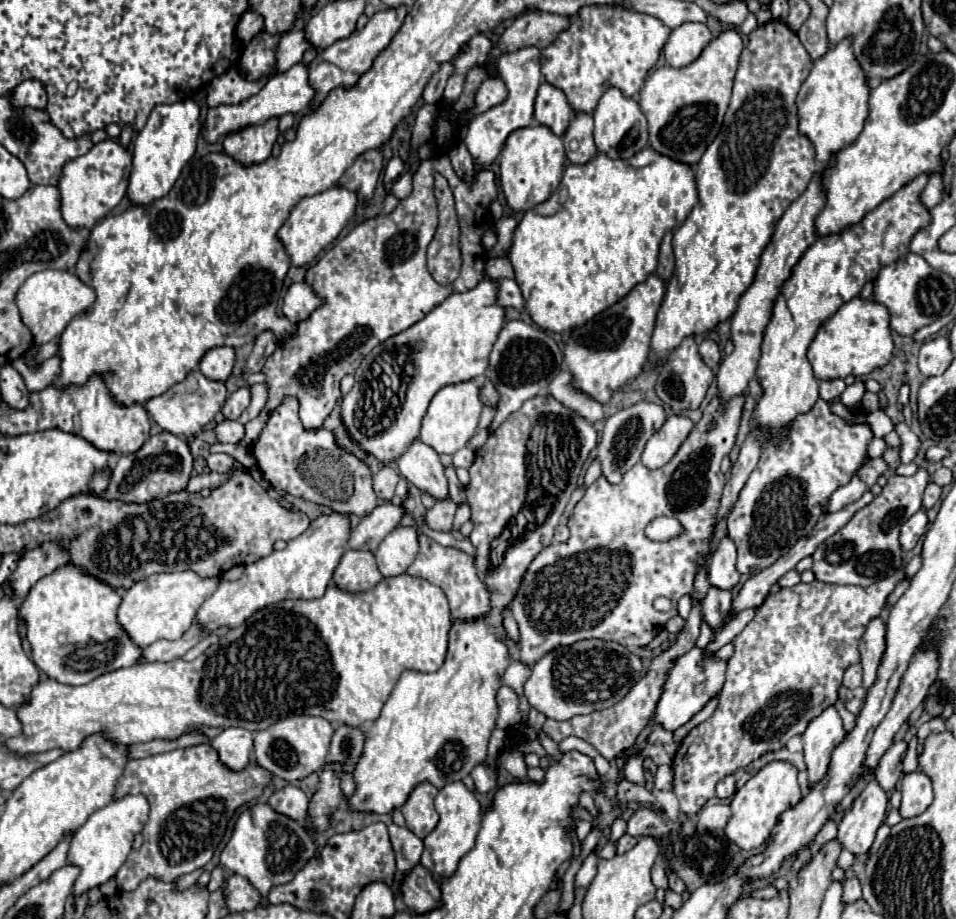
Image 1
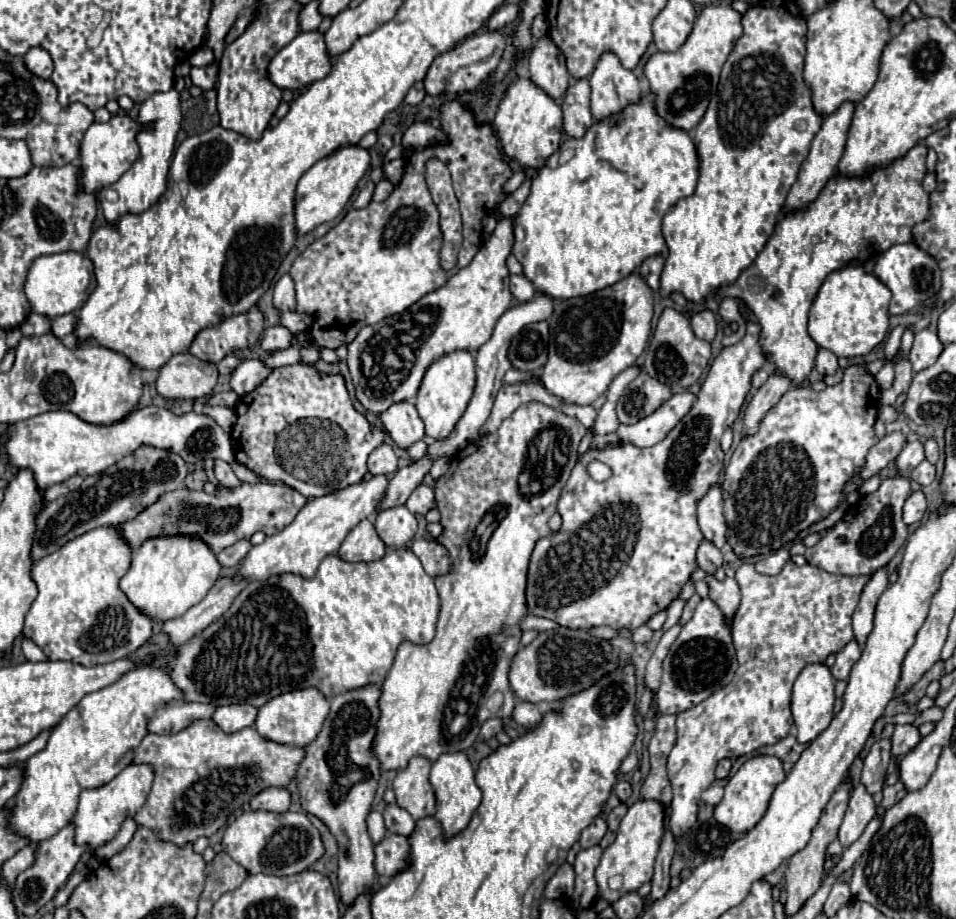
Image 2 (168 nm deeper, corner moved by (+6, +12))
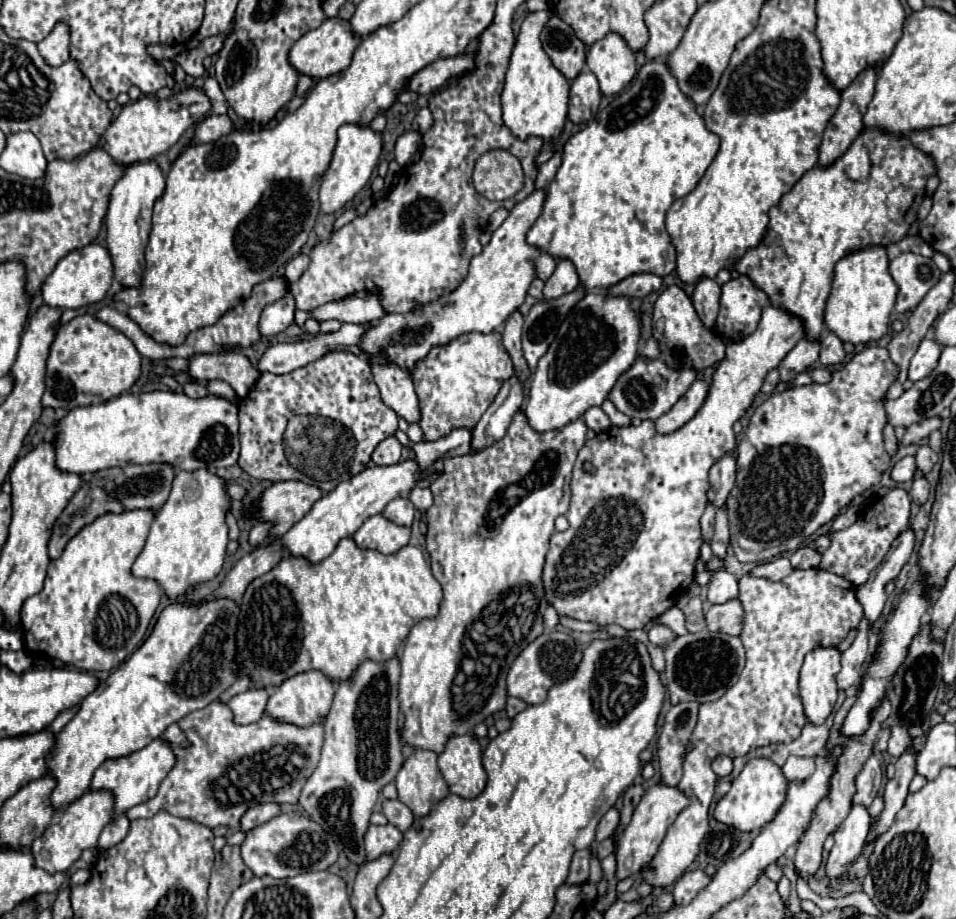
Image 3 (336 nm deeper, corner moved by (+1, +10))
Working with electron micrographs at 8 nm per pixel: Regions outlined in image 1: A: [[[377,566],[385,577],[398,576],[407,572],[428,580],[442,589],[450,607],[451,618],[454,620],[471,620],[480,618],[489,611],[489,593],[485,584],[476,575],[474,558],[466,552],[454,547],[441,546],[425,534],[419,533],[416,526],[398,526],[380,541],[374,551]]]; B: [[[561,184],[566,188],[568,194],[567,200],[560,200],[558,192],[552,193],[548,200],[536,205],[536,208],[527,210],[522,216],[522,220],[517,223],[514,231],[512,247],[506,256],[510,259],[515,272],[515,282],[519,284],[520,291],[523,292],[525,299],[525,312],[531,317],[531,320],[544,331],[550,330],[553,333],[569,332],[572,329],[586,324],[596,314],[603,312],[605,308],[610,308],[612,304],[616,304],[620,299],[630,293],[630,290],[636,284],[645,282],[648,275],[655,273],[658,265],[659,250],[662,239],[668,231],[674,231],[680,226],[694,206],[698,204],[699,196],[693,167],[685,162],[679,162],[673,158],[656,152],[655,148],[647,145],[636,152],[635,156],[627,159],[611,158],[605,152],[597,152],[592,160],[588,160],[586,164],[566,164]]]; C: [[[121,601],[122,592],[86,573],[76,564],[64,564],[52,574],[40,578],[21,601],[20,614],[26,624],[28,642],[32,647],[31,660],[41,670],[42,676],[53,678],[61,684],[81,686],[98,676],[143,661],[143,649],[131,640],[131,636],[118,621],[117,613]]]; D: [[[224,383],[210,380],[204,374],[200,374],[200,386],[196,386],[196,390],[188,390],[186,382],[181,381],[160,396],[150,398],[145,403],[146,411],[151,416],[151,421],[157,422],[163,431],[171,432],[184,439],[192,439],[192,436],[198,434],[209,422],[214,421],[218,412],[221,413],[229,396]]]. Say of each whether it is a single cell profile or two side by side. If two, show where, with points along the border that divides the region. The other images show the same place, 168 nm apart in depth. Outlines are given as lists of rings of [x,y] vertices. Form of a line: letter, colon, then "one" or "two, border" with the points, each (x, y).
A: two, border (419, 533), (418, 551), (406, 569), (407, 571)
B: one
C: one
D: one

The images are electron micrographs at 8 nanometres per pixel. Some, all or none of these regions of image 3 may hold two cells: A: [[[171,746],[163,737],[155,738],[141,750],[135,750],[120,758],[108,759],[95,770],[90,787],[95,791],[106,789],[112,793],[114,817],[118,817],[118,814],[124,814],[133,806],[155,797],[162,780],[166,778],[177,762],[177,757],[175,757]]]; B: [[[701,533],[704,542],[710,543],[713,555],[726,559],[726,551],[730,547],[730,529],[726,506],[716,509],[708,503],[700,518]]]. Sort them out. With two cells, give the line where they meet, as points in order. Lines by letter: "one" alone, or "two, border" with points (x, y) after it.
A: one
B: two, border (717, 509), (715, 511), (710, 543)

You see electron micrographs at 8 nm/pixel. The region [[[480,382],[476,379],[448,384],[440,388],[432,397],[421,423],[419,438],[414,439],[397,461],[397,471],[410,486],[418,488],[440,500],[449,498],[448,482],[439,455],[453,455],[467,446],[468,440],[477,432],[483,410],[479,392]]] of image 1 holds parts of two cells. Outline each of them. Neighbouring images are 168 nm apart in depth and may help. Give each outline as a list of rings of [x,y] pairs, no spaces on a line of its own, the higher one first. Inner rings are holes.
[[[476,379],[448,384],[440,388],[432,397],[421,423],[419,438],[441,454],[453,455],[467,446],[468,440],[477,432],[483,410],[479,392],[480,382]]]
[[[420,438],[414,439],[397,461],[397,471],[410,486],[440,500],[449,498],[444,466],[436,451]]]

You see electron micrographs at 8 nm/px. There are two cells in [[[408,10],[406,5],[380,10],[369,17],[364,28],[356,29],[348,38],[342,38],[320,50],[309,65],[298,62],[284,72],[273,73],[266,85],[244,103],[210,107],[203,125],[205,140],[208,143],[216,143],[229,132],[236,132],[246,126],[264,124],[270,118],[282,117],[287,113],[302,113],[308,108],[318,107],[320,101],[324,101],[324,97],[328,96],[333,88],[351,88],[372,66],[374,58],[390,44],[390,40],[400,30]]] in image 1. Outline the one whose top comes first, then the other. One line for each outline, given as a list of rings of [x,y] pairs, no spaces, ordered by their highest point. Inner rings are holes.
[[[406,5],[380,10],[369,17],[364,28],[354,30],[348,38],[342,38],[318,52],[309,64],[309,81],[316,92],[312,107],[318,107],[320,101],[324,101],[324,97],[328,96],[333,88],[339,86],[351,88],[356,84],[360,76],[372,66],[374,58],[390,44],[390,40],[400,30],[408,10]]]
[[[298,62],[284,72],[273,73],[266,85],[244,103],[210,107],[203,125],[203,136],[208,143],[216,143],[229,132],[236,132],[246,126],[264,124],[270,118],[282,117],[287,113],[302,113],[312,108],[314,97],[316,92],[309,81],[309,65]]]

